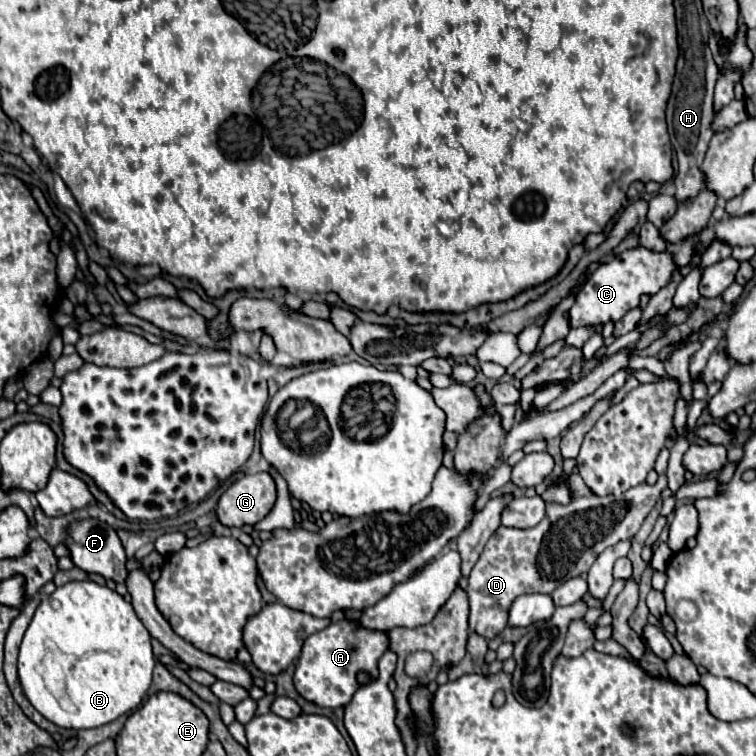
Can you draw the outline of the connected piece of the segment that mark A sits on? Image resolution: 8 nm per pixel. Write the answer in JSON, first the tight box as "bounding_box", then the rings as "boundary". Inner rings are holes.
{"bounding_box":[294,620,388,708],"boundary":[[[338,620],[324,630],[306,638],[302,654],[294,672],[296,690],[310,702],[326,708],[346,706],[354,692],[360,688],[358,674],[366,672],[372,680],[378,678],[378,660],[388,650],[386,632],[366,630],[356,620]]]}

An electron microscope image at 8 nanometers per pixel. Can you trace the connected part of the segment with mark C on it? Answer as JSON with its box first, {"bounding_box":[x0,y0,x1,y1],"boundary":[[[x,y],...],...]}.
{"bounding_box":[570,246,676,328],"boundary":[[[642,246],[634,250],[626,250],[620,256],[612,258],[608,264],[598,266],[596,272],[590,274],[588,282],[582,286],[580,294],[576,296],[574,306],[570,308],[570,324],[572,328],[578,326],[600,326],[608,320],[618,322],[630,308],[640,304],[642,294],[656,294],[662,286],[666,286],[676,270],[670,252],[652,252]]]}

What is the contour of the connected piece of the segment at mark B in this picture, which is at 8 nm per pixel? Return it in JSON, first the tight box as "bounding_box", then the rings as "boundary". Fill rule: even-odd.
{"bounding_box":[18,580,154,730],"boundary":[[[92,580],[72,584],[76,586],[56,588],[48,600],[40,602],[20,646],[18,674],[24,696],[46,720],[60,728],[82,730],[110,724],[140,706],[152,682],[154,656],[150,646],[152,638],[146,634],[146,628],[134,614],[130,602],[126,602],[116,590],[100,586]],[[54,600],[58,602],[58,608],[52,606]]]}

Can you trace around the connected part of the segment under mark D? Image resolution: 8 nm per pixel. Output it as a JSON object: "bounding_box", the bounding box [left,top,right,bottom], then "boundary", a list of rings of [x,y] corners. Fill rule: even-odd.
{"bounding_box":[468,474,666,640],"boundary":[[[570,474],[570,476],[560,476],[556,478],[550,486],[560,486],[562,482],[568,484],[570,488],[570,504],[556,504],[556,502],[546,502],[546,518],[528,530],[518,530],[518,528],[506,528],[500,526],[488,540],[480,560],[476,562],[476,566],[470,572],[468,578],[468,600],[470,600],[470,632],[478,632],[482,634],[486,640],[494,638],[496,634],[500,634],[506,628],[508,622],[508,608],[512,604],[512,600],[520,594],[526,592],[536,592],[536,594],[552,594],[558,586],[558,580],[552,580],[550,576],[560,576],[560,584],[582,576],[590,570],[590,566],[594,564],[594,560],[598,558],[598,554],[608,548],[614,546],[620,540],[626,538],[634,538],[636,532],[640,530],[644,518],[650,514],[650,510],[656,506],[656,502],[662,498],[662,490],[666,488],[666,474],[658,476],[656,484],[640,484],[636,488],[626,490],[626,494],[622,496],[596,496],[584,482],[580,474]]]}

